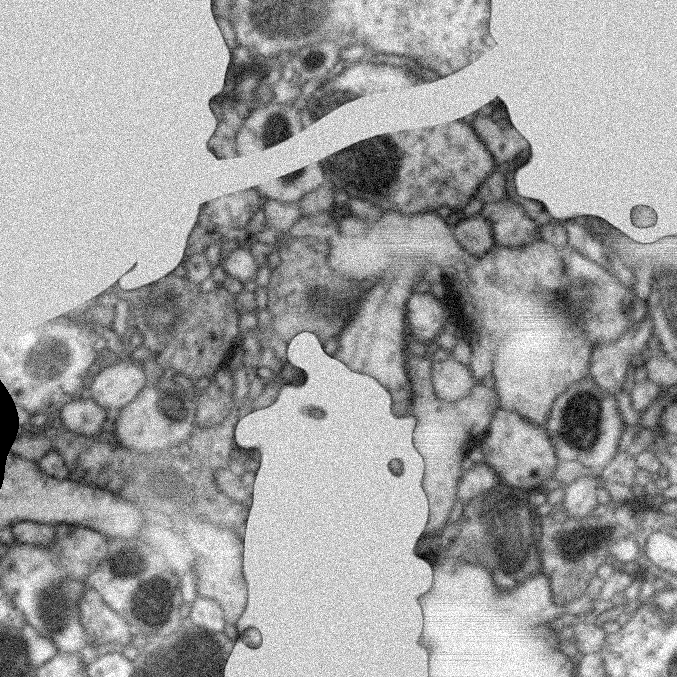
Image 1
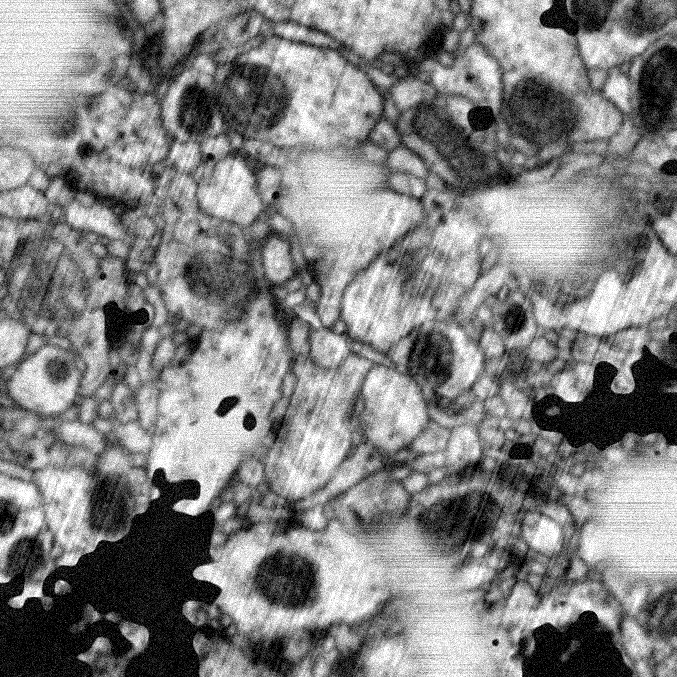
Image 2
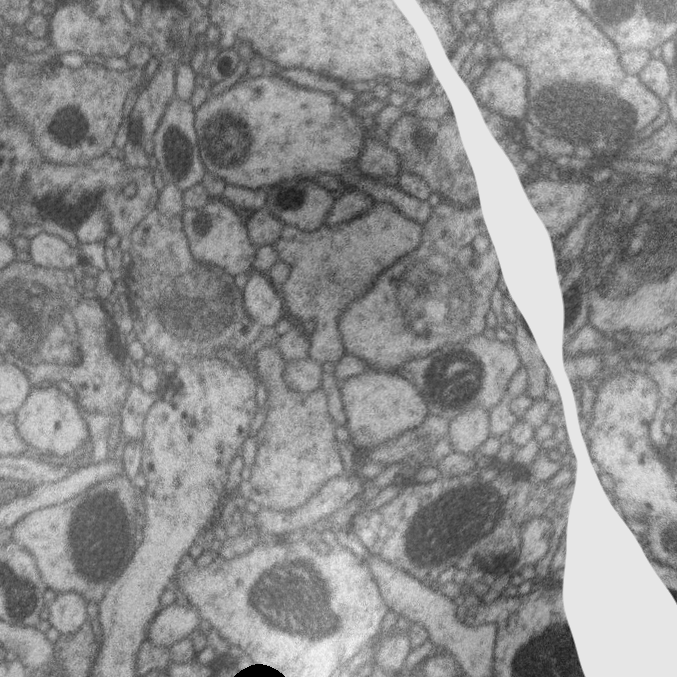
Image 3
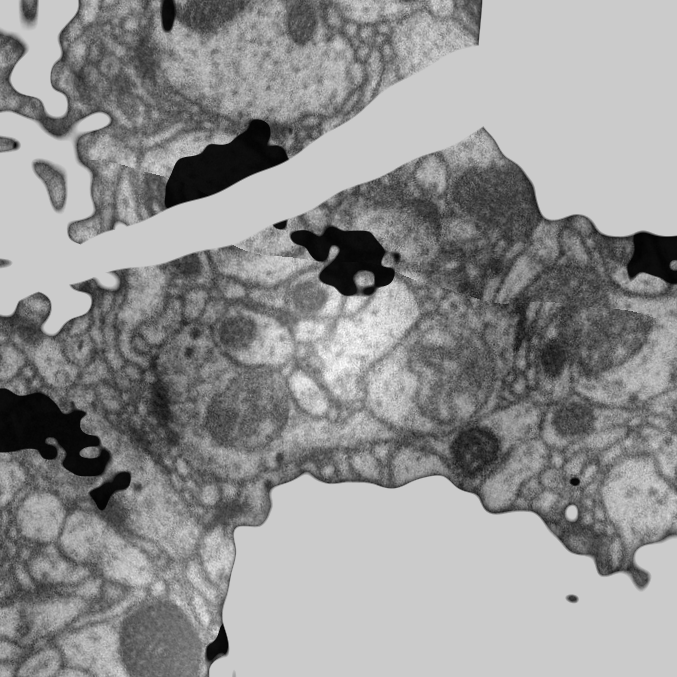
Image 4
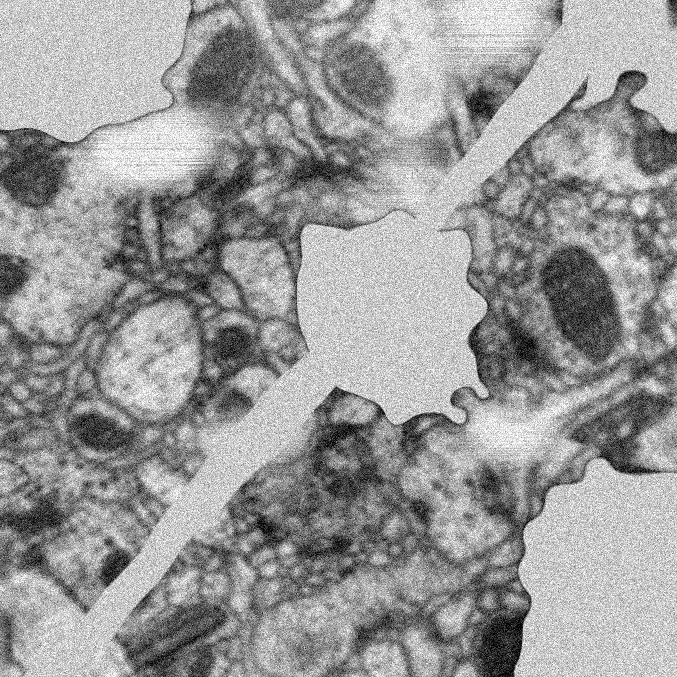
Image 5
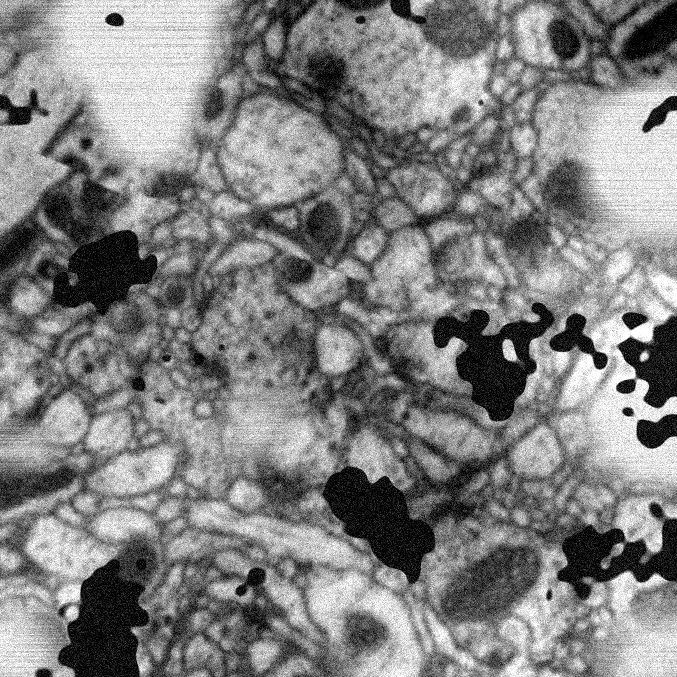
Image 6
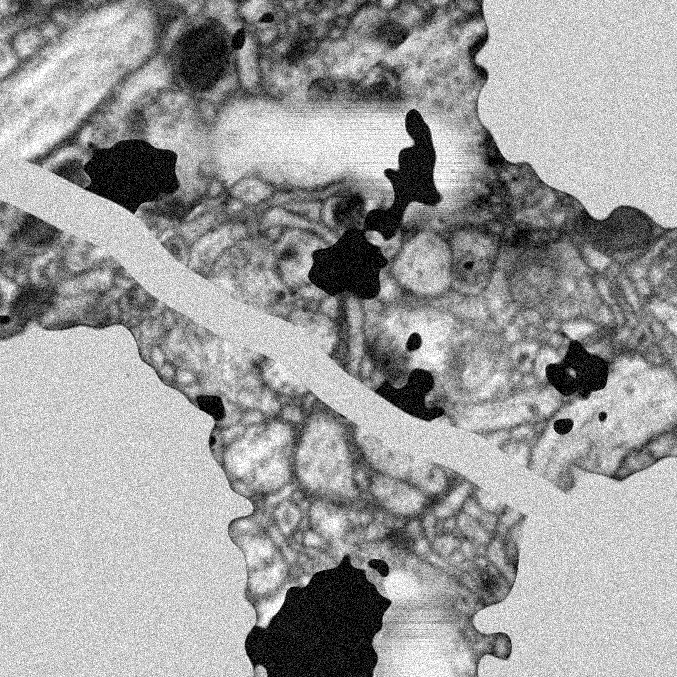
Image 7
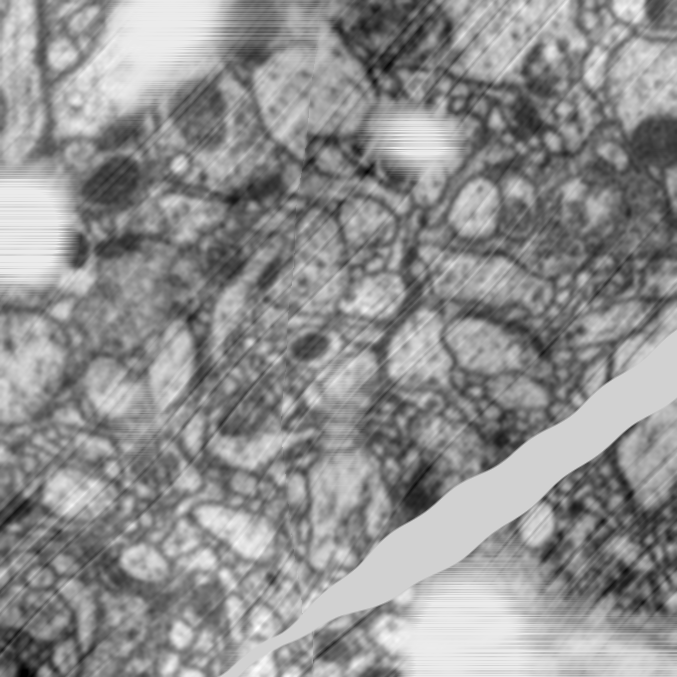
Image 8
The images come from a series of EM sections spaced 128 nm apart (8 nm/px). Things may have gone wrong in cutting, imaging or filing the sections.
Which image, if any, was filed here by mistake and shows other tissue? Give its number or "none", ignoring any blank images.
none

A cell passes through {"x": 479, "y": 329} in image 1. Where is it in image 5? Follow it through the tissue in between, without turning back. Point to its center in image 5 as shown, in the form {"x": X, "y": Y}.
{"x": 260, "y": 265}

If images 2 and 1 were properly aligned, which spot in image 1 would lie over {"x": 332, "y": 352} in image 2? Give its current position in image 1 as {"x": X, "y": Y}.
{"x": 456, "y": 386}

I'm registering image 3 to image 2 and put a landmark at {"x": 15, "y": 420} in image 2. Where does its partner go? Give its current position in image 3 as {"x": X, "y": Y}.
{"x": 12, "y": 466}

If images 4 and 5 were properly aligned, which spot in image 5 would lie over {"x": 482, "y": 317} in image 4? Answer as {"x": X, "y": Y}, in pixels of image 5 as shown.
{"x": 307, "y": 187}

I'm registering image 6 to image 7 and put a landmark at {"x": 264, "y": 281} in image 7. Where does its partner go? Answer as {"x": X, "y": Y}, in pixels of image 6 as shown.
{"x": 281, "y": 299}

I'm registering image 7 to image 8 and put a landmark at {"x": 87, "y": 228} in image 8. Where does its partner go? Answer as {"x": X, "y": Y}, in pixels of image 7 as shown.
{"x": 0, "y": 275}

